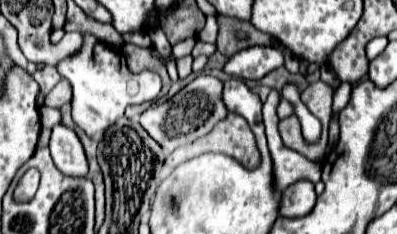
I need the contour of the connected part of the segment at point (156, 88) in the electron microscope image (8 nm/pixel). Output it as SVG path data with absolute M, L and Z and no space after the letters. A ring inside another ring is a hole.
M83 35L83 37L85 37L85 45L81 47L81 51L61 61L57 71L73 85L71 117L75 125L83 129L87 137L93 139L105 133L105 129L111 127L119 117L123 117L125 107L141 105L145 101L155 101L161 91L161 77L153 71L141 71L133 75L125 67L121 53L111 51L105 43L101 43L91 35Z

